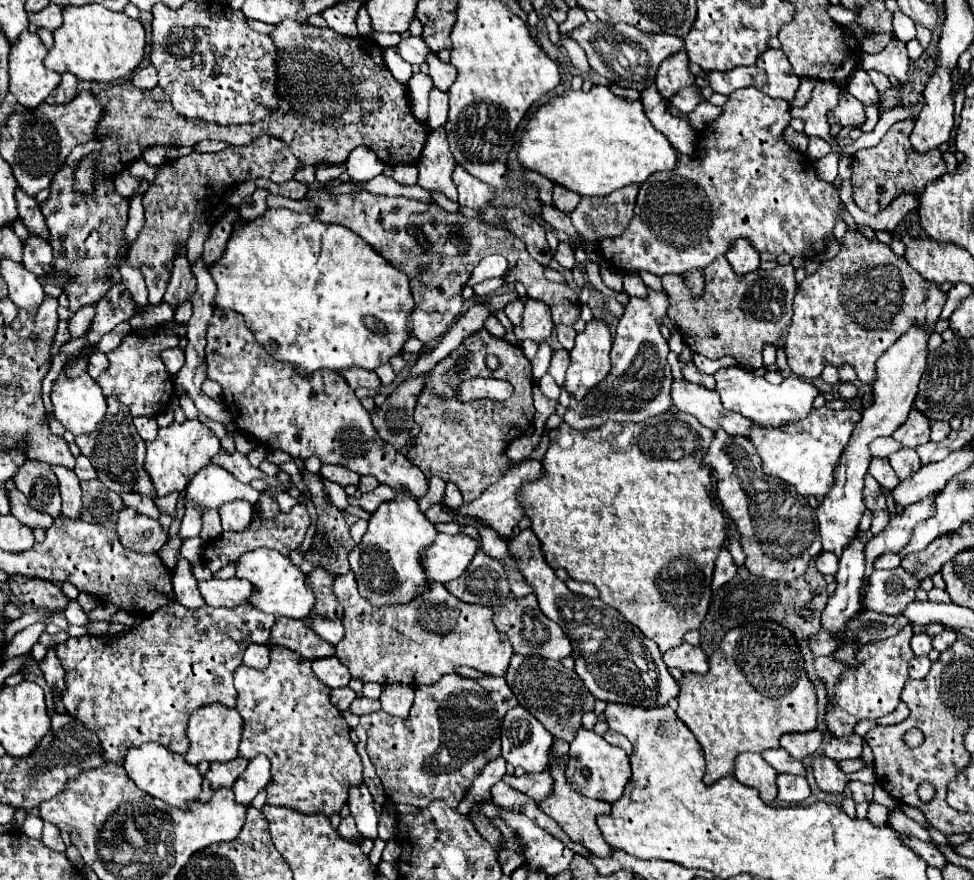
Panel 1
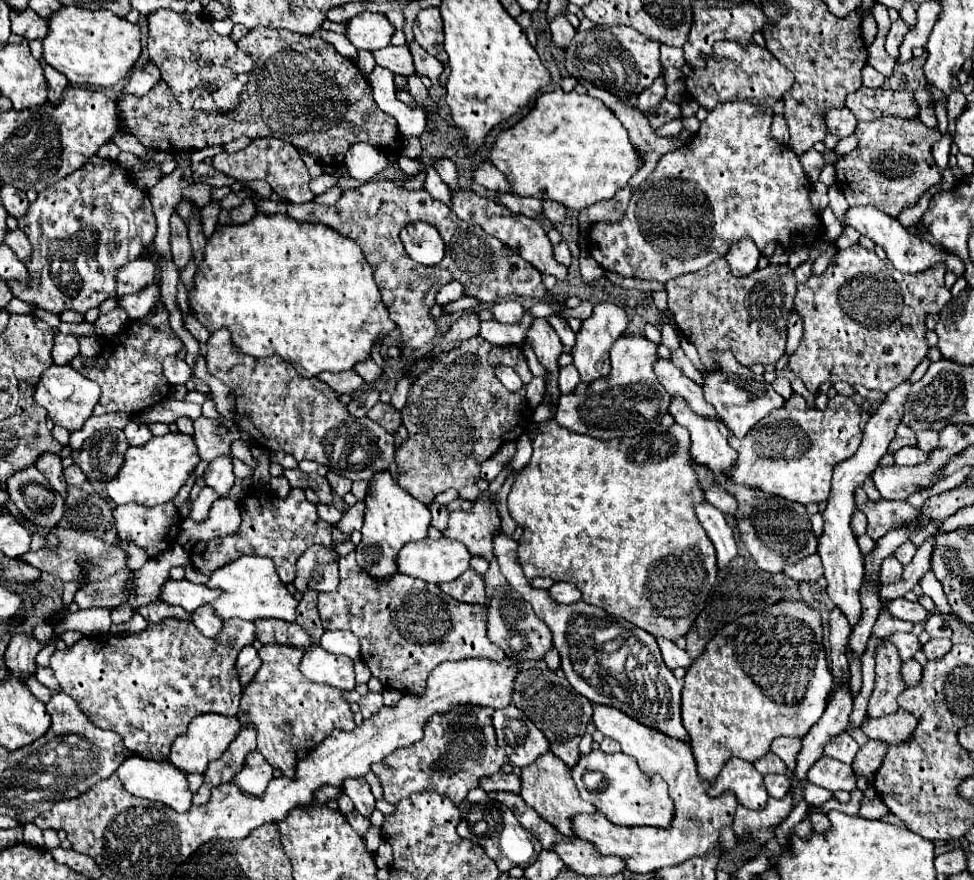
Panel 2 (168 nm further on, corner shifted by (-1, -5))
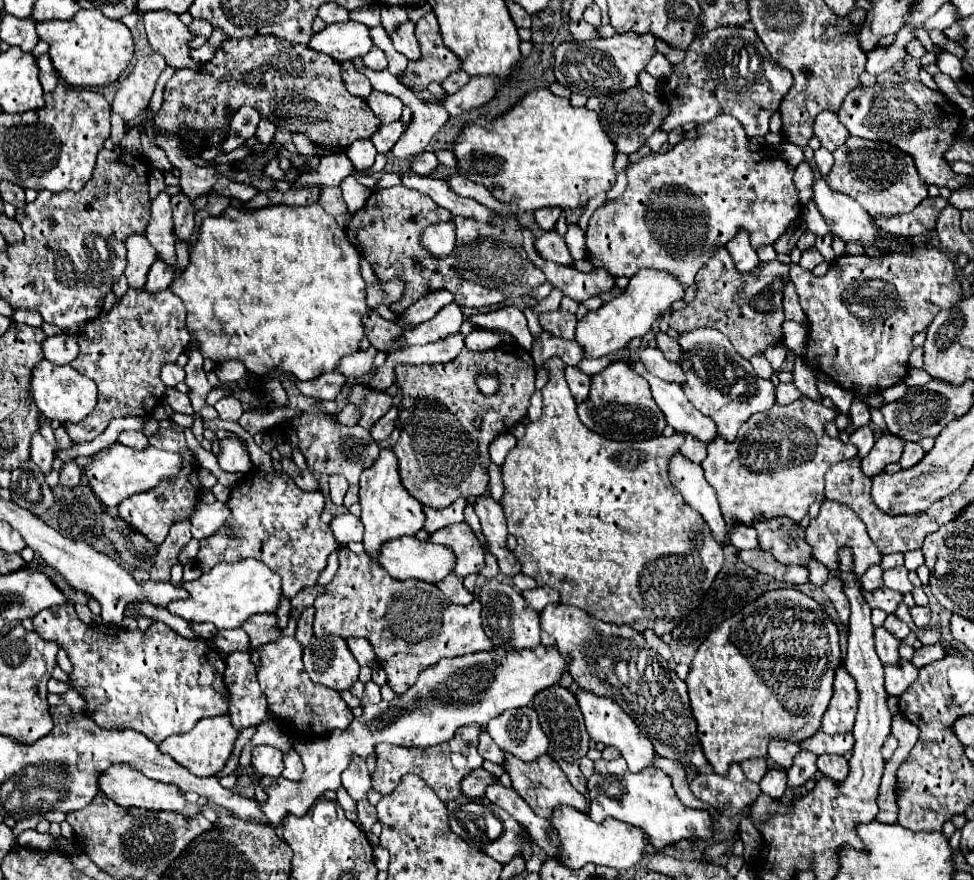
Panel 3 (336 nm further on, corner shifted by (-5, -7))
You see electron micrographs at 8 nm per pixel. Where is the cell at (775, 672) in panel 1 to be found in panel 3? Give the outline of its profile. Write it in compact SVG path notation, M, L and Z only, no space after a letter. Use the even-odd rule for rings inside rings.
M782 588L782 590L770 590L762 596L758 596L756 600L748 602L738 614L730 616L728 620L724 620L718 628L714 628L706 640L700 644L692 664L690 664L690 674L686 678L688 684L688 694L690 694L690 704L692 704L692 714L698 722L698 736L702 742L702 750L712 766L714 772L718 774L726 774L730 764L740 764L742 760L748 758L758 758L758 756L766 756L766 746L772 738L780 738L786 742L802 742L810 736L814 736L820 730L820 720L822 714L828 708L828 702L832 698L832 682L834 682L834 674L836 670L842 666L842 656L840 656L840 644L838 644L838 626L830 620L830 616L820 608L818 602L814 602L810 596L806 596L804 592L796 590L796 588Z

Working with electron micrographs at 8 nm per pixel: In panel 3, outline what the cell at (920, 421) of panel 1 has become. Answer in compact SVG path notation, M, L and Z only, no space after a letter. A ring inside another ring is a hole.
M882 434L874 448L870 450L870 454L862 460L862 472L872 478L876 474L880 474L888 464L892 462L898 462L900 456L902 456L902 448L904 448L904 442L900 438L896 438L894 434Z

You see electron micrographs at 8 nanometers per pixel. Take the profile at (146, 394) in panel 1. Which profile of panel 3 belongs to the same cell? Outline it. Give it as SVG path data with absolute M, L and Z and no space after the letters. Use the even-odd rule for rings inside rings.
M128 288L128 292L114 302L110 312L100 312L98 318L84 324L78 336L80 354L70 366L96 382L98 404L86 420L64 424L68 436L76 444L94 440L112 418L152 414L166 390L160 380L160 368L166 362L176 362L190 342L184 320L186 308L172 292L162 290L150 294L144 288Z

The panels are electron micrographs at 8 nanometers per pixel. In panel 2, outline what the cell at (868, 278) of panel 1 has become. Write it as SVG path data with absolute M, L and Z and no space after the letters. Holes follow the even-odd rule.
M858 242L850 248L838 250L828 268L820 276L810 276L808 282L798 284L794 310L802 316L804 336L798 350L790 356L788 368L816 394L820 384L844 380L848 384L862 384L868 390L888 392L904 378L910 378L914 368L928 354L926 316L938 314L950 300L950 290L944 286L944 266L936 266L922 274L902 274L882 260L874 250L866 250Z

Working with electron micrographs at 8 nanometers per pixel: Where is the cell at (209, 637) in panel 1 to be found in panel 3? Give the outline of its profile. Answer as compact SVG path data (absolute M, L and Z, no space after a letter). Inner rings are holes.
M74 606L50 608L32 618L34 632L42 638L56 642L66 650L70 662L74 664L74 672L70 682L78 690L78 694L86 700L86 716L98 722L98 726L108 730L124 730L132 728L146 734L154 744L160 744L172 734L190 732L200 718L206 716L222 716L228 714L228 690L222 682L224 674L224 656L214 652L206 640L186 640L170 630L164 622L152 622L146 632L140 630L122 630L114 626L86 626L74 612Z

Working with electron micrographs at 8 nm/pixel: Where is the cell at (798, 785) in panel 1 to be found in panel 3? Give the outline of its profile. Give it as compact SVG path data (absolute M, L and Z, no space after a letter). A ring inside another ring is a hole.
M768 770L766 776L760 780L760 790L770 798L780 798L786 790L786 772L784 770Z

